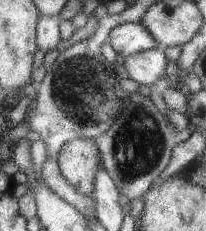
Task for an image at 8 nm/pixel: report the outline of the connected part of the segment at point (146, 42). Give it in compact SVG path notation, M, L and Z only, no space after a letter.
M123 22L114 26L106 42L123 58L160 46L155 36L140 22Z

